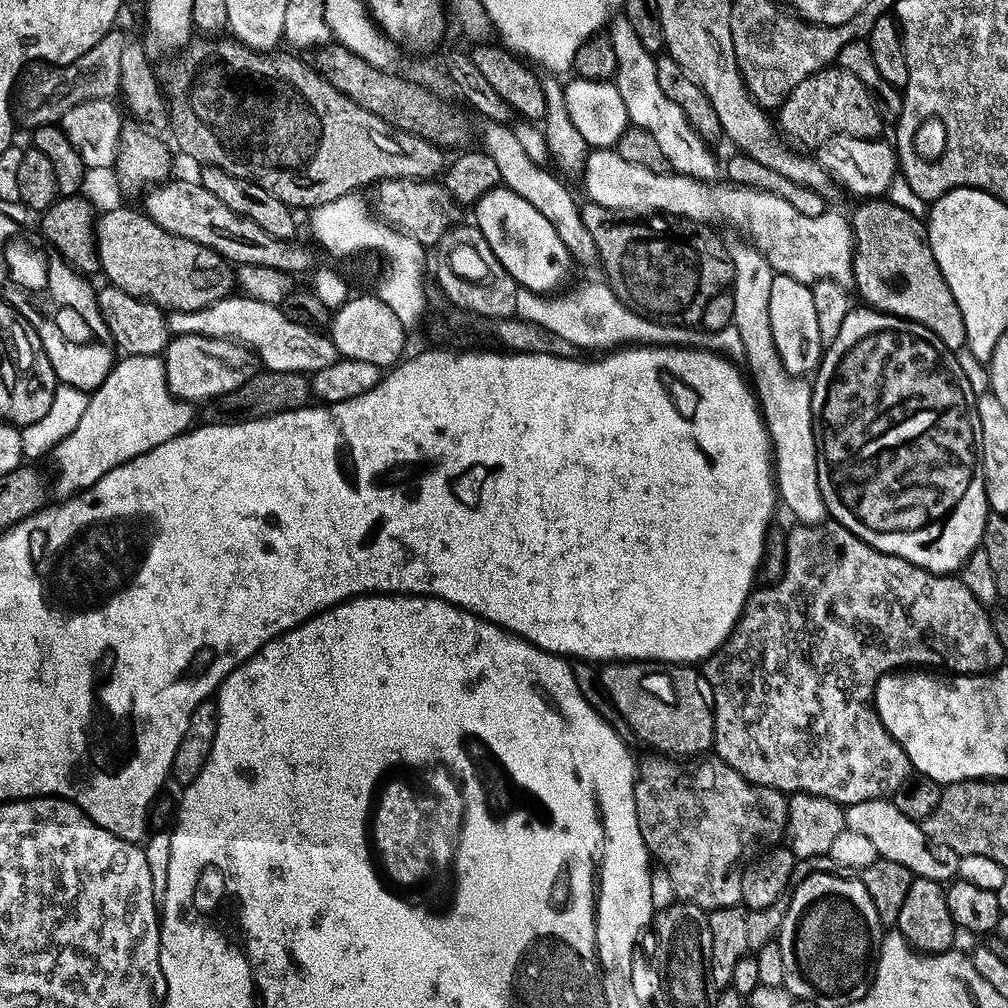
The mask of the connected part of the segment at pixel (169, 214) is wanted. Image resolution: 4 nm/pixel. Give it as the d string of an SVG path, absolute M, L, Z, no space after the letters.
M168 180L151 187L144 205L145 215L168 233L214 249L228 263L233 265L258 265L270 267L291 274L306 271L312 264L308 249L296 246L289 240L274 239L252 219L230 210L199 181Z

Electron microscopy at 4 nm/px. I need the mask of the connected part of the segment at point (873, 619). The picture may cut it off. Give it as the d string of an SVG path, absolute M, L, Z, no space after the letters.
M835 522L825 523L823 527L796 526L788 536L788 565L784 568L784 577L769 588L759 588L749 595L736 625L732 627L732 633L722 647L703 661L702 671L710 682L712 691L716 719L715 755L734 770L738 770L742 778L763 788L773 788L785 794L808 792L812 796L830 798L841 806L891 797L904 787L910 776L908 772L913 771L913 766L902 746L889 734L876 712L874 697L882 677L897 670L911 669L913 666L947 670L952 674L984 674L1005 663L1006 650L1002 642L998 642L998 634L992 628L989 609L980 604L959 575L927 572L925 568L914 566L902 558L887 556Z

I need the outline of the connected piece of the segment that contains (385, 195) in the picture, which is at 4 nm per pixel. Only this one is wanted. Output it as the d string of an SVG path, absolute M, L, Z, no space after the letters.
M386 179L379 182L375 192L375 213L391 227L415 238L425 248L439 245L448 229L461 219L461 205L455 202L447 187L436 180Z

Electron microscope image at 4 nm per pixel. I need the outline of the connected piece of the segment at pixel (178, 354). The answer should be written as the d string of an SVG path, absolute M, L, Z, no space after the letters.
M177 335L164 351L167 386L175 398L188 404L216 400L244 385L254 375L253 369L246 368L252 360L254 362L253 353L233 341L202 335Z

